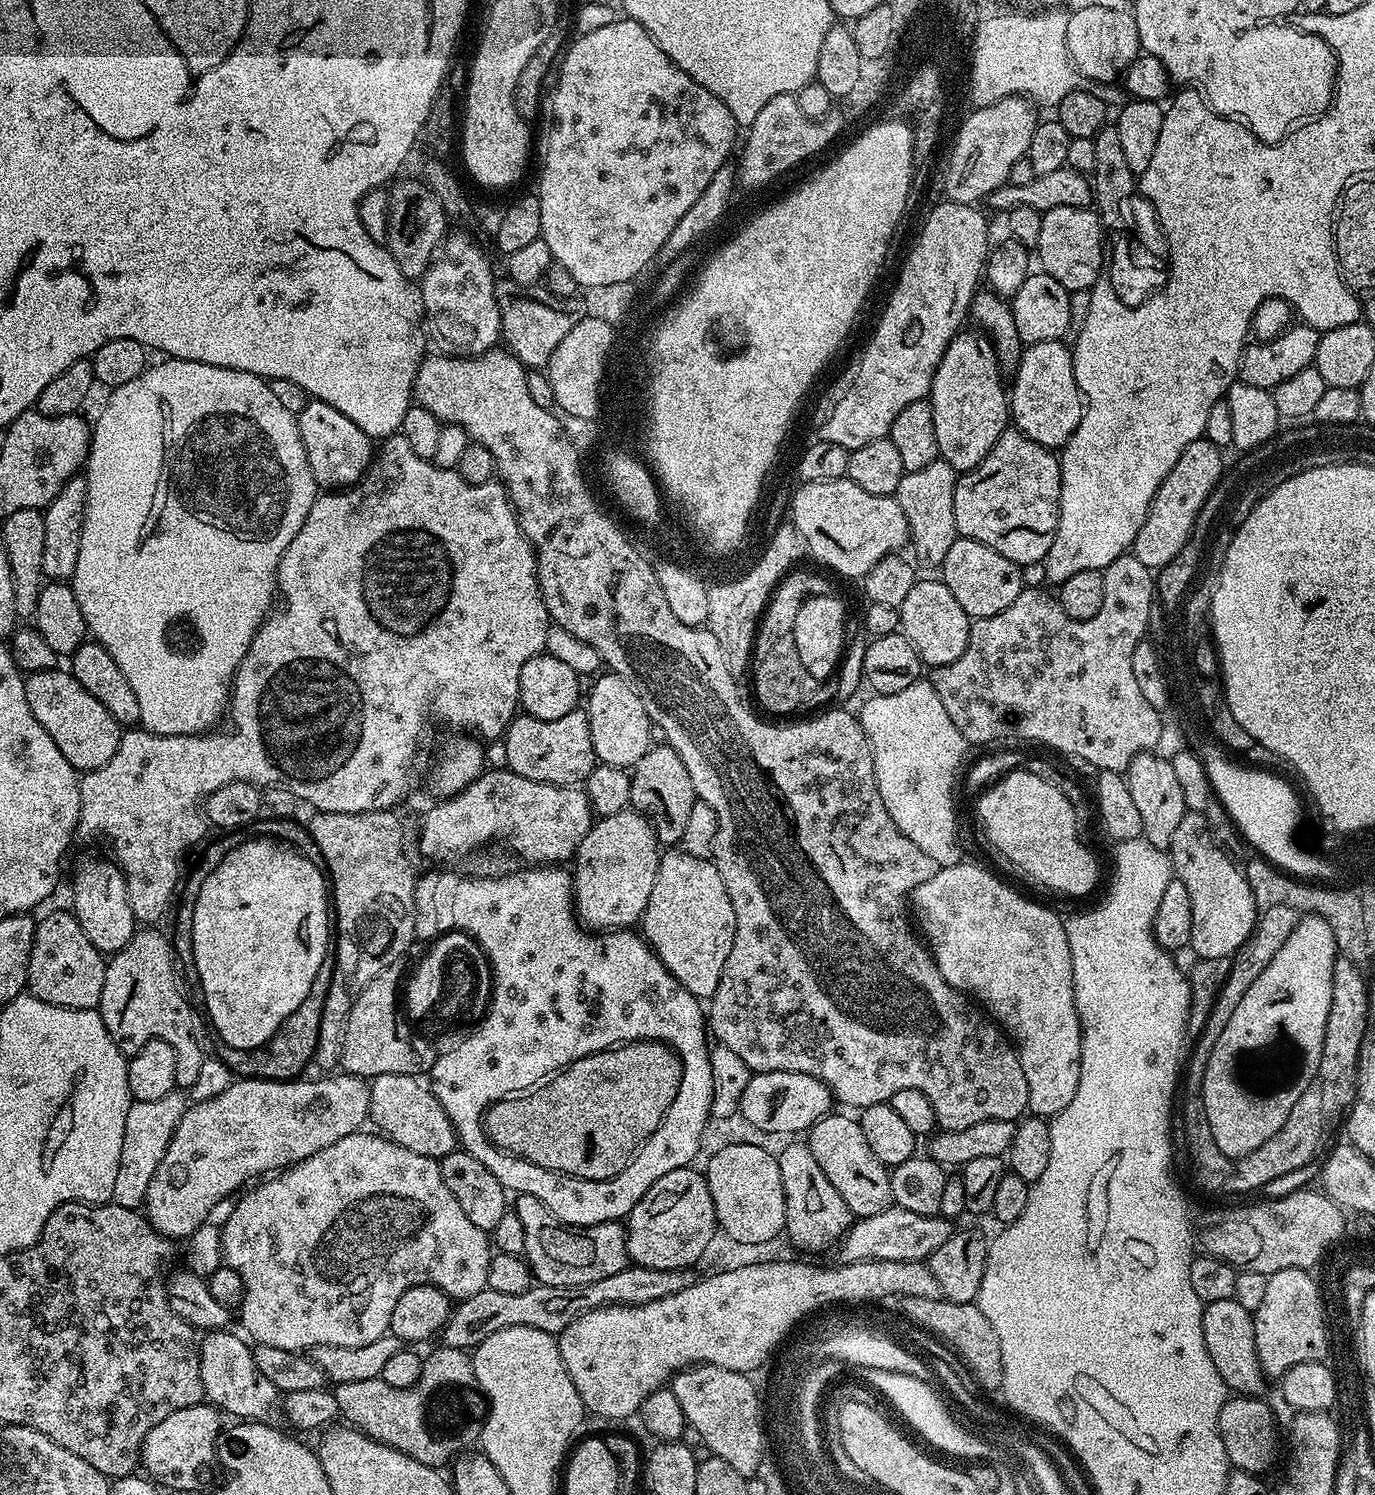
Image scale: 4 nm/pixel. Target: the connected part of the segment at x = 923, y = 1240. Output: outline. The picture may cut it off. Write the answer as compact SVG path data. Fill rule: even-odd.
M889 1206L878 1214L859 1217L844 1235L838 1245L839 1259L845 1264L853 1264L856 1260L919 1260L927 1261L952 1237L953 1221L943 1216L919 1216L910 1210L902 1210Z

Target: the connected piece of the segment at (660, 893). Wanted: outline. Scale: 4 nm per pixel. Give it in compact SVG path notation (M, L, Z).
M680 846L661 851L654 890L650 890L650 902L642 917L643 924L644 939L670 974L674 974L674 978L682 982L690 994L711 998L714 990L718 990L722 966L726 966L726 958L730 958L730 946L734 946L734 906L730 902L730 894L726 894L726 882L722 874L718 874L715 863L711 859L694 858L694 854L685 852Z

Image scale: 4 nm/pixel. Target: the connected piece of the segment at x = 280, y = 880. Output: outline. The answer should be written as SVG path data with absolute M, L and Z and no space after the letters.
M249 842L248 848L240 848L240 852L228 856L224 864L219 864L206 882L202 882L202 890L198 890L198 898L193 906L193 962L201 982L199 995L204 996L204 1008L212 1019L211 1029L224 1030L224 1040L254 1040L256 1026L276 1024L286 1006L296 1006L296 1000L304 1000L304 991L314 986L314 978L325 967L324 955L330 952L330 888L325 873L292 845L280 848L270 842Z

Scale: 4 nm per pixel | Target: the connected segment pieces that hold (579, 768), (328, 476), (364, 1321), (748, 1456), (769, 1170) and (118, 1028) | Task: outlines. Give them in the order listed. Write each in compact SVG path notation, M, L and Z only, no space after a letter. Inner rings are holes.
M587 711L562 714L562 718L543 720L527 714L517 715L502 737L507 767L522 778L543 784L580 786L587 781L598 761L594 742L590 742L590 722Z
M309 399L308 405L301 410L298 419L302 446L308 455L310 470L314 474L317 485L324 487L325 484L325 489L328 490L343 490L355 484L372 462L374 455L373 437L368 436L362 430L358 430L358 426L354 422L350 422L350 418L346 418L346 414L334 410L334 406L330 406L321 400Z
M368 1130L346 1134L346 1138L338 1138L334 1146L326 1146L326 1150L310 1154L310 1158L283 1169L279 1174L269 1175L263 1182L252 1186L257 1188L249 1187L239 1197L241 1200L233 1206L232 1213L222 1223L220 1251L223 1263L238 1270L244 1283L244 1297L238 1309L238 1324L240 1320L241 1326L245 1328L243 1331L253 1341L256 1339L260 1343L257 1345L268 1350L277 1348L291 1352L304 1352L318 1346L366 1346L366 1342L374 1342L374 1338L389 1335L390 1314L394 1314L398 1298L402 1298L402 1294L406 1294L406 1290L414 1286L429 1284L440 1288L456 1302L470 1298L488 1287L488 1271L494 1255L494 1245L489 1233L478 1230L478 1226L474 1226L474 1222L466 1218L462 1206L458 1206L446 1182L442 1182L439 1163L428 1156L414 1154L414 1150L406 1150L383 1135L375 1135L371 1136Z
M698 1364L677 1372L670 1381L674 1398L678 1398L678 1406L682 1406L685 1421L700 1435L707 1451L718 1458L726 1458L738 1474L749 1478L755 1477L759 1466L766 1460L765 1425L762 1423L762 1400L756 1397L756 1388L749 1377L742 1372L726 1370L713 1364Z
M728 1144L725 1148L720 1148L708 1160L706 1167L708 1185L710 1186L710 1198L714 1198L714 1210L716 1211L716 1222L721 1233L724 1232L732 1240L737 1240L740 1244L768 1244L776 1235L785 1231L784 1219L786 1218L786 1202L784 1201L784 1191L782 1190L782 1174L778 1170L778 1162L773 1153L768 1153L760 1144Z
M152 926L136 931L131 942L107 961L98 1011L106 1030L110 1030L110 1038L114 1038L114 1042L126 1054L142 1050L142 1046L146 1046L146 1042L151 1040L170 1042L176 1055L176 1088L190 1090L198 1078L202 1062L206 1059L206 1051L200 1045L200 1020L196 1017L195 1010L184 1001L184 996L176 985L178 964L174 959L173 945L167 935L164 937L156 931L160 930Z

